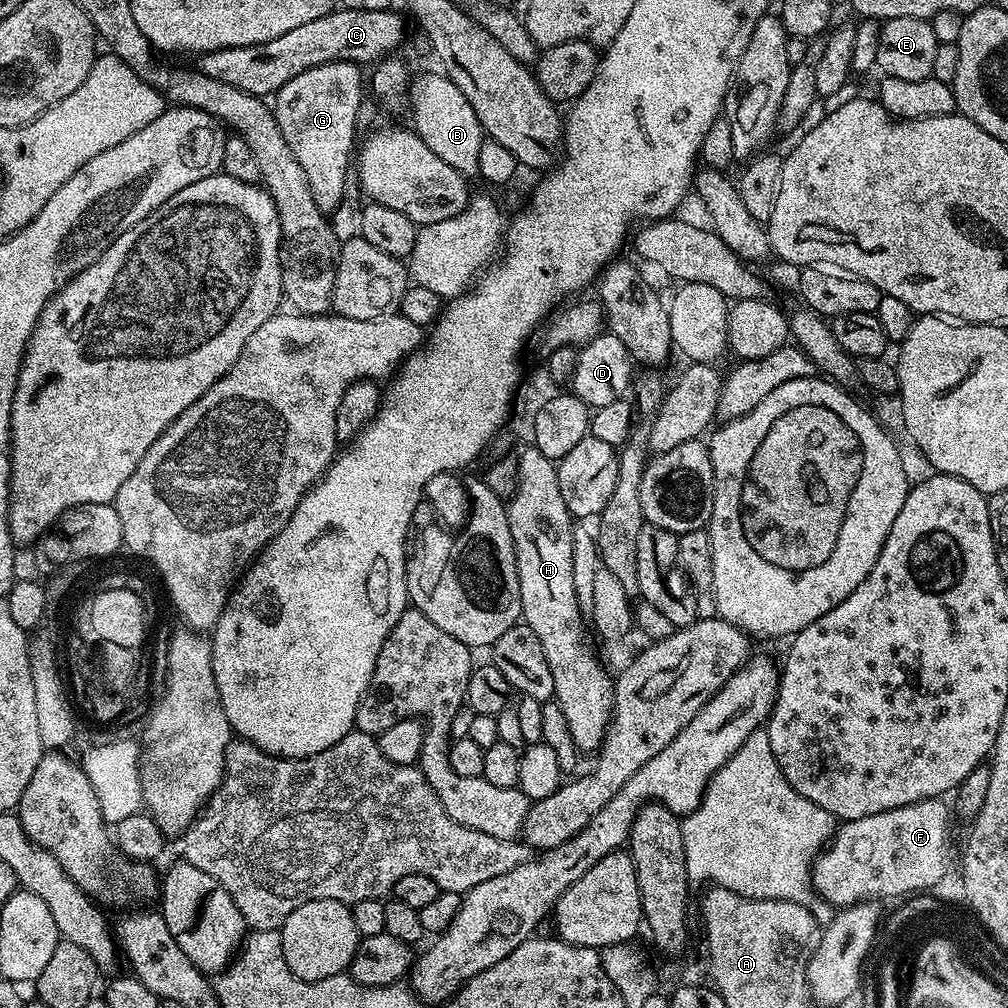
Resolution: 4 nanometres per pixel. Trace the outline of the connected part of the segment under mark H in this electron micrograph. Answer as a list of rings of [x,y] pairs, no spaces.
[[[534,446],[521,447],[518,455],[518,478],[516,493],[507,501],[510,534],[516,551],[516,569],[520,583],[520,615],[534,634],[538,634],[538,642],[542,642],[542,654],[546,654],[546,663],[550,666],[550,674],[554,674],[554,700],[562,706],[562,714],[566,714],[566,722],[570,726],[570,734],[574,734],[574,742],[581,753],[595,753],[604,743],[604,735],[608,733],[608,724],[612,721],[612,703],[614,702],[614,680],[602,665],[596,661],[588,644],[584,641],[586,622],[578,610],[578,598],[574,598],[574,558],[572,557],[572,533],[574,518],[568,512],[566,502],[562,502],[562,490],[558,490],[558,474],[556,464],[546,458]]]

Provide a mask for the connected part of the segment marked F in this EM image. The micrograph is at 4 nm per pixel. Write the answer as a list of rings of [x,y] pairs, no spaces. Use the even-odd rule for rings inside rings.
[[[943,799],[919,800],[910,806],[870,814],[870,818],[843,821],[830,843],[812,864],[816,894],[837,909],[891,896],[907,897],[932,890],[952,868],[952,814]]]

